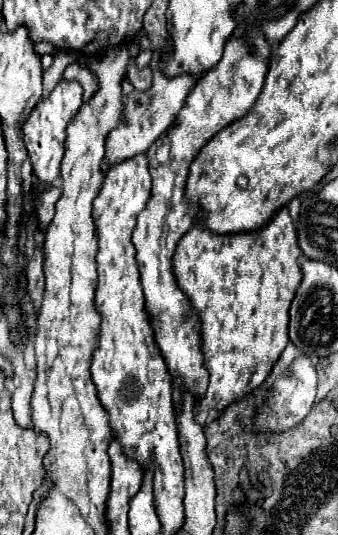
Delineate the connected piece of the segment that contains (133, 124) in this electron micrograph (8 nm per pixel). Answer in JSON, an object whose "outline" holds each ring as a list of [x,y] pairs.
{"outline":[[[153,51],[152,61],[150,62],[150,68],[153,72],[152,87],[148,91],[136,91],[134,89],[126,97],[126,107],[122,111],[120,125],[116,129],[112,129],[112,133],[108,135],[108,141],[106,141],[104,171],[108,171],[110,165],[114,165],[116,161],[122,161],[126,157],[134,157],[138,153],[146,153],[148,147],[158,139],[158,135],[164,133],[164,129],[168,129],[168,125],[172,125],[172,121],[178,117],[180,109],[184,107],[188,93],[196,85],[196,79],[190,77],[190,73],[166,77],[159,69],[159,60],[160,54]]]}

